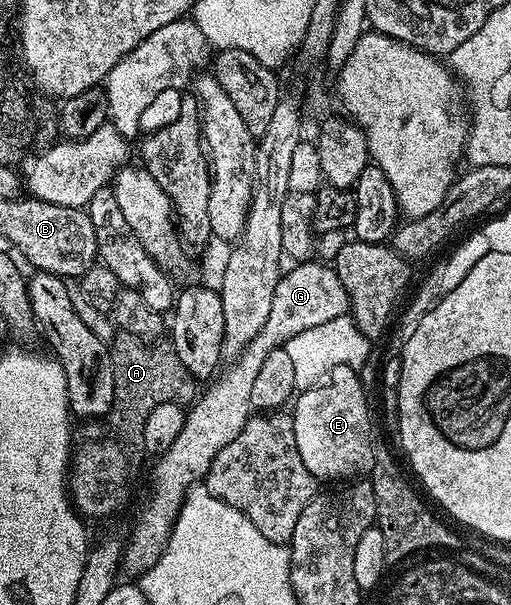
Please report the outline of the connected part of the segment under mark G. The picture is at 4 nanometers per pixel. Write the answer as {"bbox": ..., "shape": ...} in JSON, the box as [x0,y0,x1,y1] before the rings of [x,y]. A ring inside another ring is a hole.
{"bbox":[122,262,349,577],"shape":[[[297,262],[290,266],[292,268],[289,271],[287,268],[281,274],[274,289],[274,299],[270,301],[270,313],[262,329],[258,329],[258,337],[246,345],[243,353],[229,366],[232,368],[215,380],[216,387],[210,388],[205,395],[203,392],[191,404],[184,416],[182,433],[174,437],[174,445],[170,445],[167,453],[155,460],[152,488],[148,491],[152,500],[137,513],[136,524],[132,527],[132,540],[128,539],[123,548],[122,567],[132,577],[147,573],[156,564],[158,557],[162,557],[188,488],[199,484],[207,476],[214,457],[218,457],[218,453],[222,453],[222,449],[226,449],[226,445],[230,445],[230,441],[242,433],[249,415],[254,411],[254,380],[262,369],[262,361],[266,361],[274,349],[298,337],[298,333],[306,333],[306,329],[314,329],[314,325],[326,325],[326,321],[334,321],[334,317],[349,314],[348,294],[335,266],[328,264],[327,267],[324,263],[316,262]]]}

